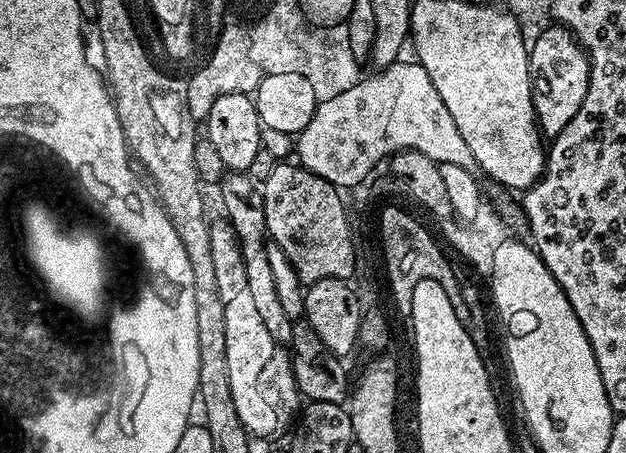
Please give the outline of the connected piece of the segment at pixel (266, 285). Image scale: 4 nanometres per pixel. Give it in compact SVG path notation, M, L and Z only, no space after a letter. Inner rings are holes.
M229 171L227 175L225 175L226 178L224 181L220 184L220 196L222 199L224 199L224 212L223 215L227 217L227 219L230 221L233 230L236 232L236 237L239 240L239 246L241 250L241 258L245 264L245 270L246 270L246 278L249 280L250 289L251 289L251 296L254 297L255 301L255 309L258 310L258 315L260 318L262 318L262 323L264 326L266 326L266 330L269 331L269 334L273 336L273 338L276 340L277 345L284 346L289 343L292 339L292 325L294 323L293 317L290 317L286 314L286 310L282 310L282 298L278 298L278 286L274 286L274 270L270 270L270 258L268 257L268 244L266 241L269 239L268 235L268 227L266 226L266 218L264 217L264 201L263 199L258 198L258 184L251 179L247 174L243 172L233 172Z

